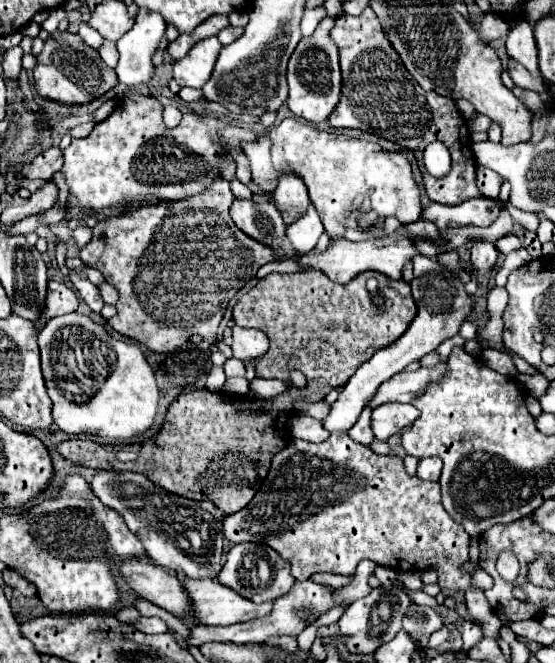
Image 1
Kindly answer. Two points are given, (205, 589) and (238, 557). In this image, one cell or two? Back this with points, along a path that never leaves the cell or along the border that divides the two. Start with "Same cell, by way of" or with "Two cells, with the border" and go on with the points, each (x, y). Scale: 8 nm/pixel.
Two cells, with the border (217, 579), (224, 586), (232, 588), (232, 590), (240, 593), (240, 596), (248, 597), (256, 604), (267, 602), (268, 600), (273, 601)

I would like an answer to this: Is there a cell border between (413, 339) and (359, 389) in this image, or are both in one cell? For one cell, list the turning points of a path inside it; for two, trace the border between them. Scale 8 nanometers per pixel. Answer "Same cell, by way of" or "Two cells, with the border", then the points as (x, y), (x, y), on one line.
Same cell, by way of (383, 365)

